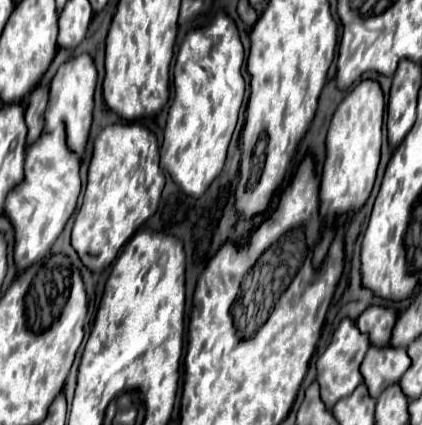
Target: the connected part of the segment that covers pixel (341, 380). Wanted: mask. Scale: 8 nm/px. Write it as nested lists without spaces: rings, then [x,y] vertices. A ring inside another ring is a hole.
[[[342,319],[338,329],[334,331],[332,335],[332,341],[330,345],[326,347],[326,351],[318,357],[316,361],[316,369],[318,369],[318,383],[320,383],[320,395],[322,395],[322,401],[328,409],[334,407],[334,403],[342,397],[348,397],[356,387],[358,383],[362,381],[362,375],[360,375],[360,363],[368,351],[370,343],[368,343],[368,335],[364,335],[356,323],[352,319]]]

